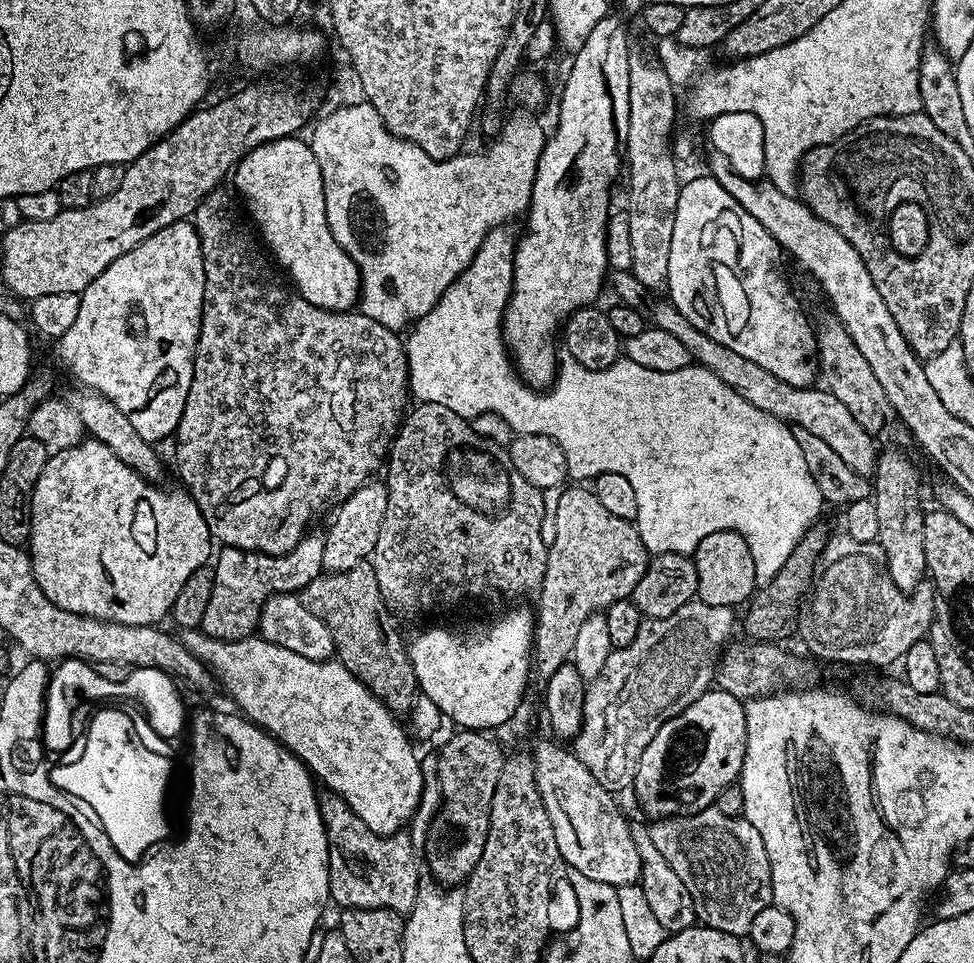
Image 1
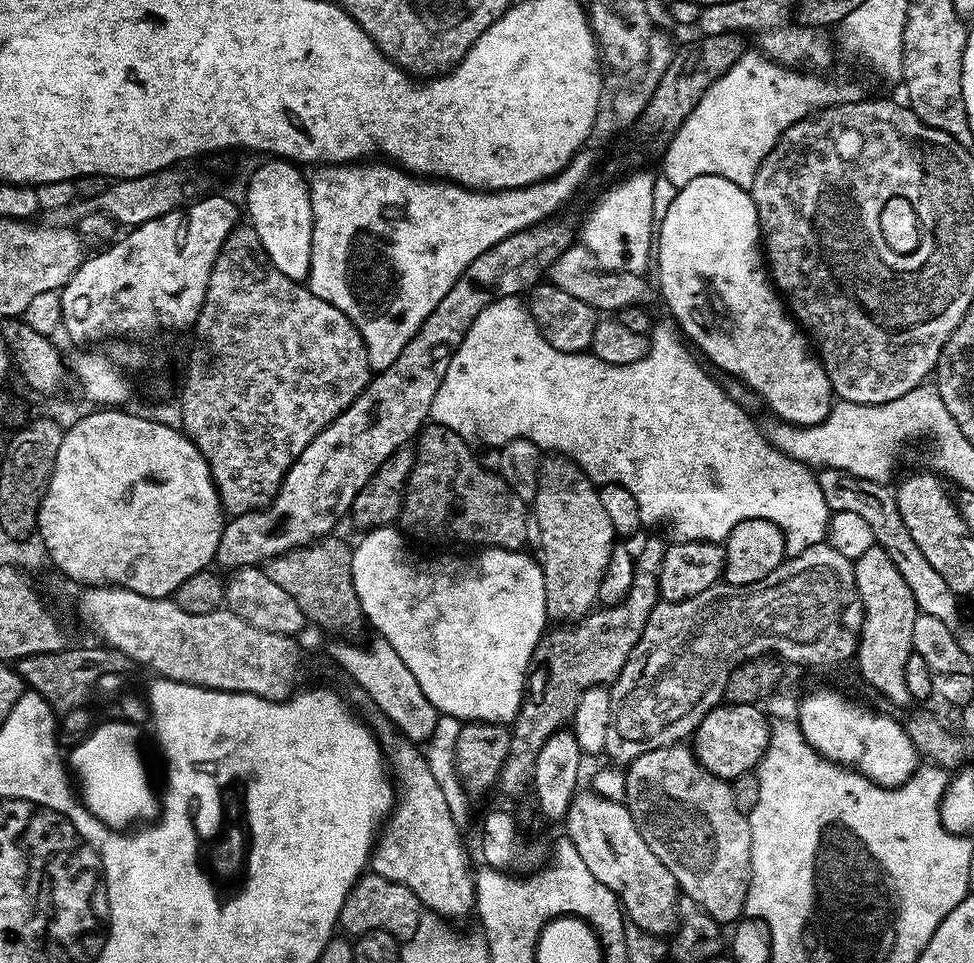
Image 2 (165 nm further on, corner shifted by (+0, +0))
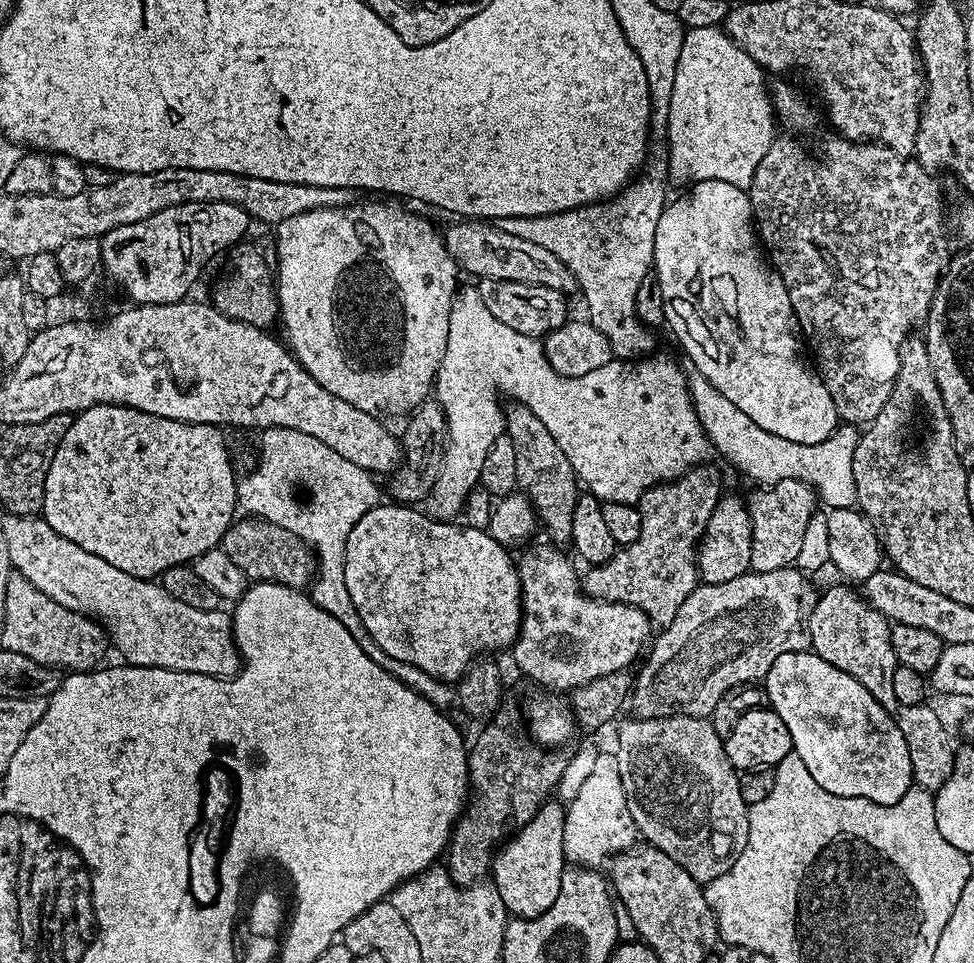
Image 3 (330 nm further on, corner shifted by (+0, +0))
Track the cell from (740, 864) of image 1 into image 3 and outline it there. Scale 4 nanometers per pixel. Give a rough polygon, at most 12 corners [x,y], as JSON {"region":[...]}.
{"region":[[702,716],[619,721],[637,833],[701,886],[748,810]]}

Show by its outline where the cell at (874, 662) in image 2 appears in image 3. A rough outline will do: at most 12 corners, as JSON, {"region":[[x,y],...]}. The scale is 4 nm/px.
{"region":[[855,587],[819,593],[811,651],[898,722],[912,779],[937,790],[954,743],[929,706],[902,706],[890,622]]}

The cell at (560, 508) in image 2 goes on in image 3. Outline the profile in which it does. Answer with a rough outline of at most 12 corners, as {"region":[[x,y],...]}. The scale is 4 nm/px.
{"region":[[525,404],[507,405],[519,491],[543,531],[571,541],[582,495],[554,434]]}

